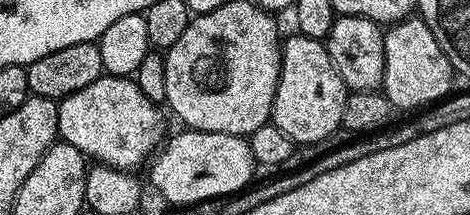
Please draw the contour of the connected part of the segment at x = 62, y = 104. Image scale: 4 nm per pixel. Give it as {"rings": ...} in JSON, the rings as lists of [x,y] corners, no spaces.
{"rings":[[[103,76],[58,102],[58,133],[61,141],[75,146],[87,159],[130,172],[163,145],[162,114],[158,110],[159,103],[148,100],[133,77]]]}

